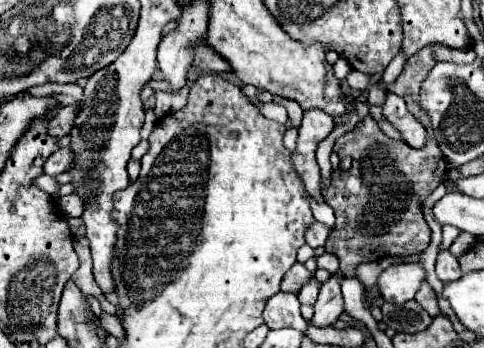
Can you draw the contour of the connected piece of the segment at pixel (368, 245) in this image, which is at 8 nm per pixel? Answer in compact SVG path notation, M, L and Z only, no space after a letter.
M430 46L420 50L418 54L414 54L406 64L402 74L398 76L396 82L392 82L388 86L388 92L398 94L400 98L404 98L410 114L422 122L422 126L428 130L428 142L422 148L412 148L400 140L388 138L386 134L382 134L382 130L378 128L376 120L372 116L366 116L350 134L344 134L340 138L336 138L332 152L336 152L340 156L340 160L344 156L352 158L352 168L350 170L342 170L338 168L336 172L332 172L332 180L330 184L322 190L324 200L334 208L336 214L336 224L334 230L330 232L328 240L326 240L326 252L330 254L338 254L340 258L340 268L342 274L346 278L356 276L356 266L364 264L364 262L374 262L380 260L384 256L394 256L394 254L412 254L412 252L424 252L430 244L430 228L422 216L422 202L424 198L438 186L444 182L446 170L448 170L448 162L444 160L440 148L436 146L436 140L432 136L432 126L428 116L420 110L418 100L420 100L420 82L426 78L426 74L430 72L430 68L436 64L436 60L430 54Z

